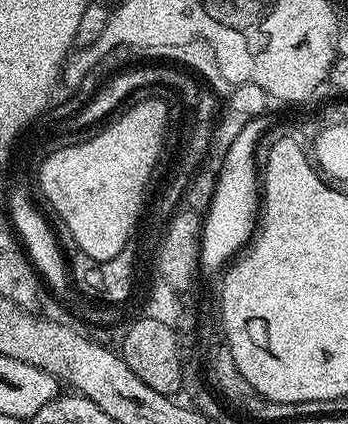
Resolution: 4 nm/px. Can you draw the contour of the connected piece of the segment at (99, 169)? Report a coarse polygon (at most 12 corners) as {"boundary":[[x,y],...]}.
{"boundary":[[150,98],[48,153],[45,204],[77,252],[128,243],[171,117]]}

